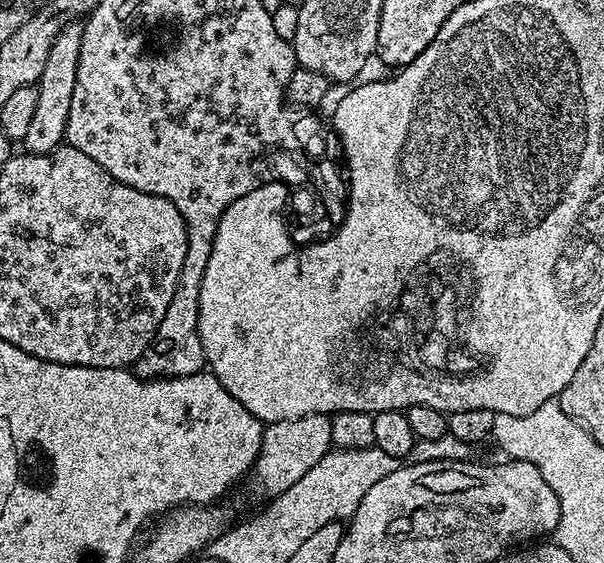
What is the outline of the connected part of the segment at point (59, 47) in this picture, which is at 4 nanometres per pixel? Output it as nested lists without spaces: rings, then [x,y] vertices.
[[[79,23],[66,25],[53,39],[53,47],[49,47],[49,59],[45,59],[45,71],[41,71],[37,82],[37,109],[29,122],[29,129],[21,140],[21,145],[29,153],[52,153],[64,144],[67,135],[67,120],[69,119],[69,103],[73,103],[73,83],[77,83],[77,59],[81,55],[81,39],[83,26]]]

